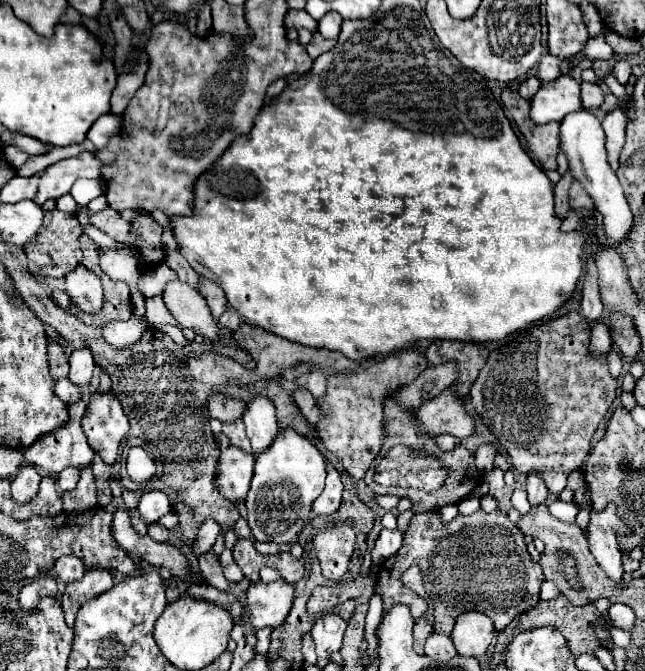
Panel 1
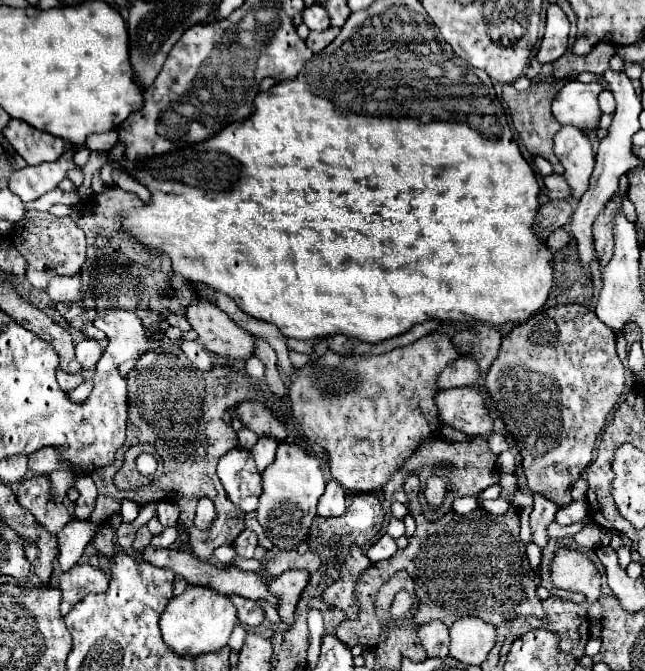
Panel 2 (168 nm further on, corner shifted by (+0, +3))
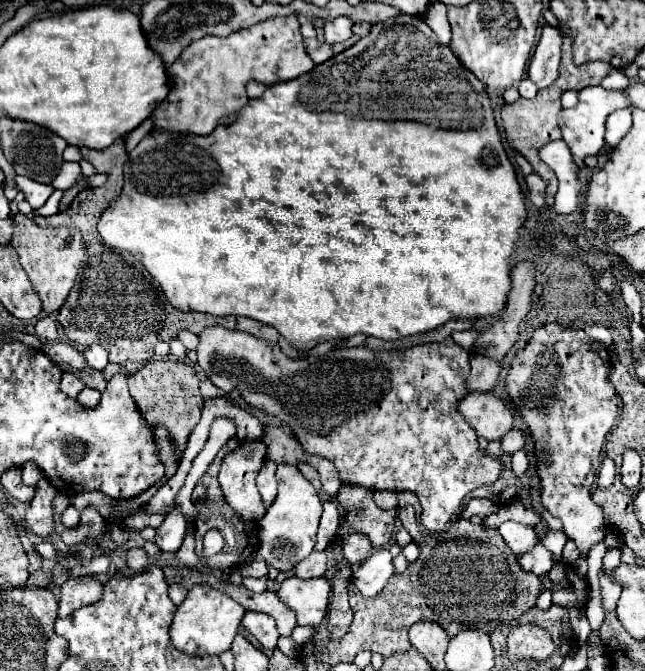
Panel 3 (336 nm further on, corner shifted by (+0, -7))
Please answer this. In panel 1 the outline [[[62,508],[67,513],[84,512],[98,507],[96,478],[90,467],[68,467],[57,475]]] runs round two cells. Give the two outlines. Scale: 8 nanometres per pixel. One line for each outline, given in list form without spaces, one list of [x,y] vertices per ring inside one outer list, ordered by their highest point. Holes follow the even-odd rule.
[[[68,467],[57,475],[57,485],[59,491],[73,491],[80,480],[80,467]]]
[[[90,467],[80,469],[80,480],[73,491],[66,491],[62,495],[62,508],[67,513],[84,512],[98,507],[96,493],[96,478]]]

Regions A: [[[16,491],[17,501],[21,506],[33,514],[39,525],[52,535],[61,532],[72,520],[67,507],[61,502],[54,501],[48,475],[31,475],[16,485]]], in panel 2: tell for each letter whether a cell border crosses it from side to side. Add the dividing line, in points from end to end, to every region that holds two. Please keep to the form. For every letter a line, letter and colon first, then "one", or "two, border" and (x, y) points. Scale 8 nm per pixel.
A: one

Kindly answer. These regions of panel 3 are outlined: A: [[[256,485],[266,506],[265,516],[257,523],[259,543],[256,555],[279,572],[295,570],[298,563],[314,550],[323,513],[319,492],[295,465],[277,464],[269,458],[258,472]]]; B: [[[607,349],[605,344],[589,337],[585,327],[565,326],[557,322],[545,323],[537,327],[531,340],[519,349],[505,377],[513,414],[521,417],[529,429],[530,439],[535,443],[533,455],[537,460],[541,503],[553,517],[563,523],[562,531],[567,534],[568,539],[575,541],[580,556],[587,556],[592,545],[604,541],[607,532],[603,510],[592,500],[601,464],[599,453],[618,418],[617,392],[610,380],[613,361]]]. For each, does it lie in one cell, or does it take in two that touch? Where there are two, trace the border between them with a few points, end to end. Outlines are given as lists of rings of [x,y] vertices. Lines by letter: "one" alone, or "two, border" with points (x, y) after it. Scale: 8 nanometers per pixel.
A: two, border (278, 464), (275, 469), (277, 492), (270, 505), (266, 508)
B: one

